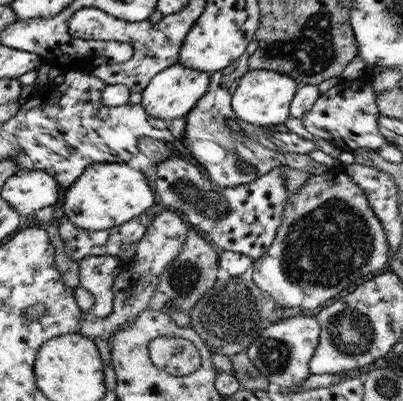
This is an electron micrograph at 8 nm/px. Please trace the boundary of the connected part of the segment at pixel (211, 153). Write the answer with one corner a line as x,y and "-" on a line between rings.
252,39
248,50
236,63
211,73
209,90
201,100
198,100
193,111
185,117
186,132
181,136
184,147
196,158
198,164
204,166
204,170
208,172
208,179
220,187
249,184
283,164
281,155
275,153
276,148
272,144
266,149
265,146
255,145
254,142
244,144
233,136
234,133
243,132
242,126
238,124
237,113
233,110
233,94
242,77
249,71
249,61
256,50
257,42

